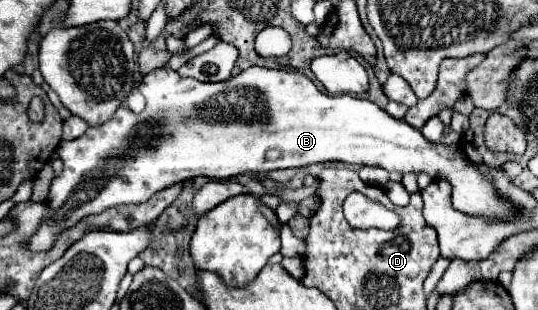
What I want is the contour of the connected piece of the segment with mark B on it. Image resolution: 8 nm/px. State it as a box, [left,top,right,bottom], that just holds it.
[29,67,513,251]

